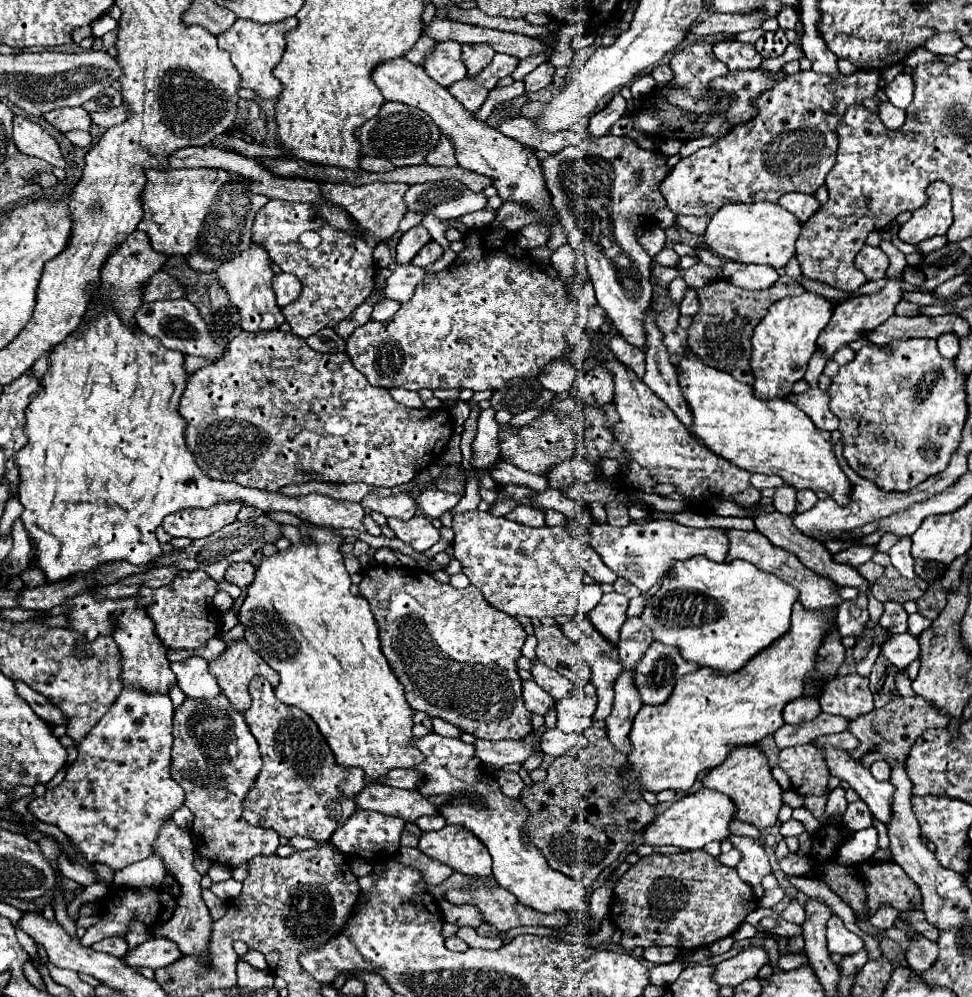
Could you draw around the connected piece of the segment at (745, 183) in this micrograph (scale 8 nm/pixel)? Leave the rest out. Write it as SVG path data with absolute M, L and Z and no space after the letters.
M857 70L851 76L831 80L809 72L785 74L779 84L753 100L757 116L737 124L727 136L709 148L681 158L661 184L667 208L675 214L713 216L727 202L777 202L783 194L815 194L835 164L839 134L835 128L853 104L877 100L879 72Z

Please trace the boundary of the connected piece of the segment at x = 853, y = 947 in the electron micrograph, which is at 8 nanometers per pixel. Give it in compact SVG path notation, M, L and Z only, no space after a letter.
M831 916L831 920L827 922L827 946L833 954L851 956L863 948L863 940L861 936L849 932L839 916Z

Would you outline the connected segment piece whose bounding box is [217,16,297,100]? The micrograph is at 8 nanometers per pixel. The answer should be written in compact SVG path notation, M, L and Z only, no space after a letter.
M239 18L227 32L223 32L217 40L219 40L219 48L223 48L225 52L231 54L231 62L237 68L243 88L251 88L259 94L259 98L267 100L267 98L277 98L279 92L283 90L283 84L271 74L273 66L279 62L279 58L283 56L285 50L285 34L289 30L293 30L297 26L297 18L287 18L275 24L259 24L259 22L251 22L251 20L243 20Z

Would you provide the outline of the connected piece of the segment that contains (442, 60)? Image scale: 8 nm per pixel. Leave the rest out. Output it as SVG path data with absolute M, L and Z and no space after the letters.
M451 40L437 42L433 54L425 58L423 68L435 82L439 82L445 88L457 80L463 80L467 74L461 62L461 46Z

